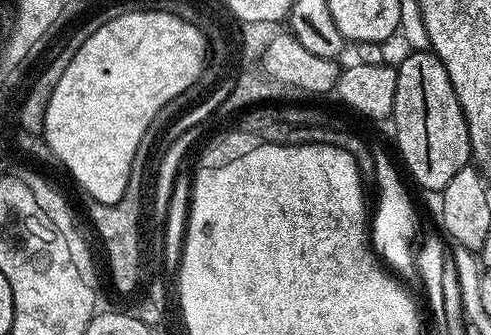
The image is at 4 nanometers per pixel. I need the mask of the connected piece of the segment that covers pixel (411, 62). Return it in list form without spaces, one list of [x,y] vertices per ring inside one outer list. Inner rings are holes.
[[[433,51],[407,52],[402,62],[397,62],[398,78],[396,79],[396,99],[394,100],[394,137],[398,140],[398,149],[402,152],[402,161],[414,181],[422,189],[441,191],[448,187],[448,182],[456,176],[465,165],[471,164],[470,136],[468,123],[464,119],[464,111],[460,107],[460,99],[456,99],[456,91],[452,87],[452,79],[448,79],[448,71],[444,63]]]

